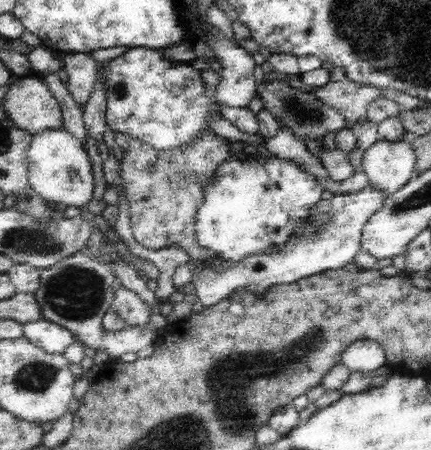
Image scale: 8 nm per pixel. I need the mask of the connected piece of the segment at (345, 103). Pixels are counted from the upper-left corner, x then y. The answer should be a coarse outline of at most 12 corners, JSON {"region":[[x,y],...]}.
{"region":[[357,81],[312,89],[350,125],[361,124],[382,89]]}

